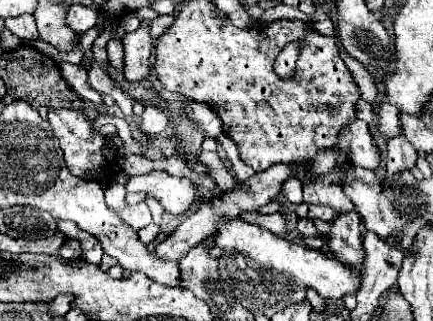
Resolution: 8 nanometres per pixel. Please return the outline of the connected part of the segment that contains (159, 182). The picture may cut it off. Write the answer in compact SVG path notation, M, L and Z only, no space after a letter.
M156 171L148 175L128 177L126 191L128 193L144 191L156 197L162 203L164 211L172 217L188 215L204 201L204 195L190 179L182 179L168 173L156 173Z

